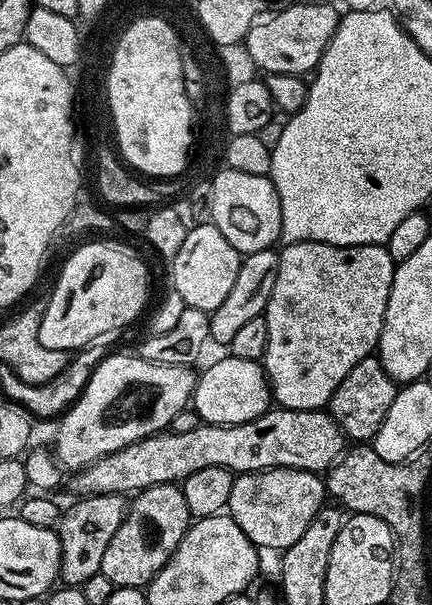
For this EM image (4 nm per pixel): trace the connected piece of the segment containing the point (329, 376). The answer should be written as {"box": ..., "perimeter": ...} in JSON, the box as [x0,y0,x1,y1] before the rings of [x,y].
{"box":[261,242,395,410],"perimeter":[[[292,242],[281,247],[278,255],[278,271],[276,272],[276,284],[272,284],[272,296],[266,305],[264,315],[268,324],[268,344],[261,358],[262,369],[266,371],[266,381],[270,384],[270,392],[273,401],[283,410],[320,410],[329,403],[336,388],[360,364],[360,360],[371,357],[375,353],[378,337],[384,324],[384,312],[388,308],[388,292],[392,288],[394,279],[395,260],[381,246],[333,246],[327,242]]]}

